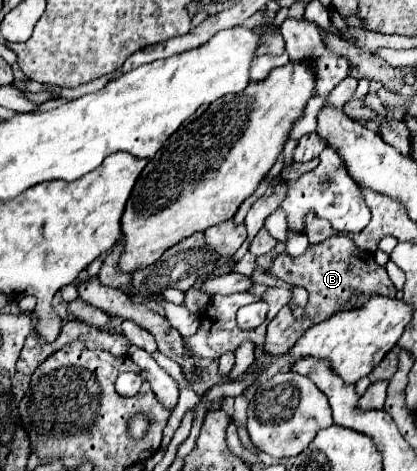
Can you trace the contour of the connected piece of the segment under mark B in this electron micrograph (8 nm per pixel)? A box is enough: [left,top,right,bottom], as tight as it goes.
[265,235,397,357]

